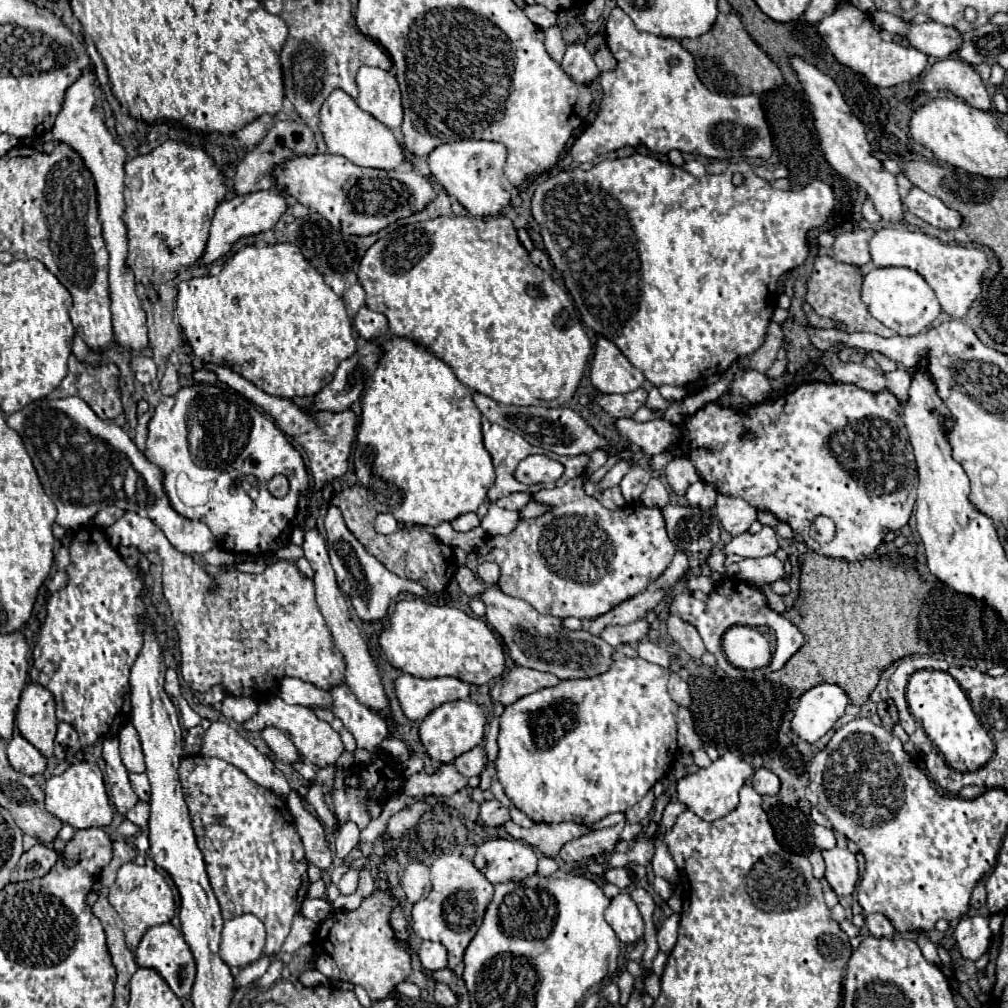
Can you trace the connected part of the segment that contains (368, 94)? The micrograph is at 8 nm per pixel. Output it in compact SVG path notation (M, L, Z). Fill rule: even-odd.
M363 65L357 71L357 105L379 119L389 129L399 129L403 121L401 93L391 71Z

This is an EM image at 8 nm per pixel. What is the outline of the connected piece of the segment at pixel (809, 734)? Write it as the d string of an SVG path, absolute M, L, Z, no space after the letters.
M819 683L799 697L791 731L807 743L821 739L845 713L849 699L845 691L831 683Z

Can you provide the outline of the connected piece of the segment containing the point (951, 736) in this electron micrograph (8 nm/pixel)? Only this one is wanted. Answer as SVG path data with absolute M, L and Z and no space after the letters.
M917 671L907 683L907 703L911 715L921 723L937 751L945 757L947 765L955 771L977 771L995 755L995 743L975 717L969 699L965 697L959 683L943 671Z

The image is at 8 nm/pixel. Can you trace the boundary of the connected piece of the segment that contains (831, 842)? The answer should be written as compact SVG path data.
M815 825L813 837L815 837L815 845L817 845L819 849L833 849L833 847L837 845L833 831L829 831L829 829L825 829L825 827Z

